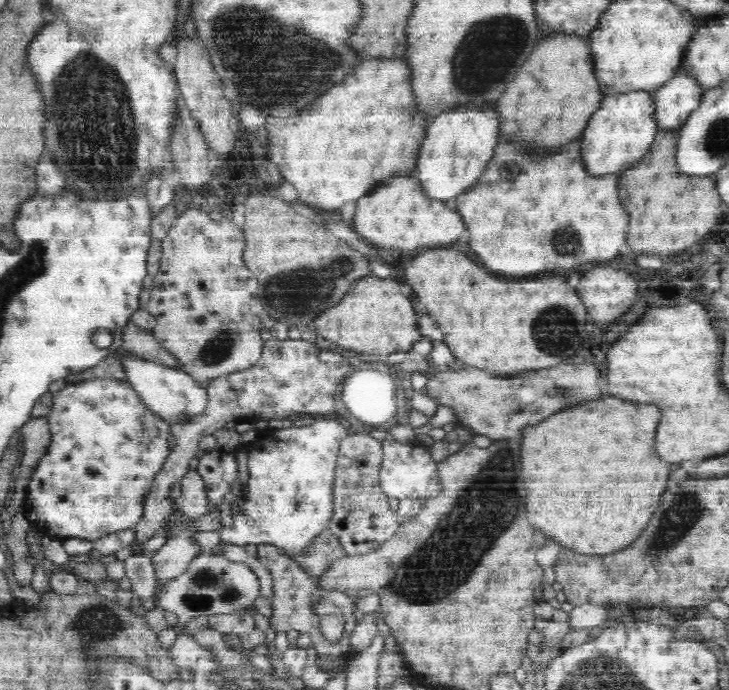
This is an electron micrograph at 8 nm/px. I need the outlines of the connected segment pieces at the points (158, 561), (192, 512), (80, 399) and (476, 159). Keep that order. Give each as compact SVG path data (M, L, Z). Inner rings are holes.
M184 530L174 538L168 538L166 546L152 554L157 586L166 584L172 578L186 572L193 558L202 552L202 548L192 542L194 530Z
M197 471L189 472L181 480L180 498L176 500L176 512L184 518L200 518L208 513L209 497L205 491L205 482Z
M94 379L80 383L66 384L63 390L53 394L52 403L52 410L46 417L49 422L49 431L51 432L51 443L29 480L26 496L21 506L23 515L28 519L31 527L39 534L60 540L80 538L93 541L107 534L118 532L118 530L135 528L136 524L140 522L142 514L144 514L144 502L146 502L146 496L150 494L150 486L152 486L156 474L162 470L168 456L171 454L171 424L148 409L146 404L140 399L140 396L134 391L134 388L126 381Z
M490 105L476 109L472 107L450 109L429 120L422 146L420 146L418 152L418 158L415 159L415 170L412 174L422 185L426 198L446 201L450 198L456 198L459 194L474 186L486 170L492 156L494 156L494 148L500 140L498 130L498 112Z

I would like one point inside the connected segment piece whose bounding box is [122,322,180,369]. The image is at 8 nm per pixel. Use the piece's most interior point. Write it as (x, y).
(137, 342)

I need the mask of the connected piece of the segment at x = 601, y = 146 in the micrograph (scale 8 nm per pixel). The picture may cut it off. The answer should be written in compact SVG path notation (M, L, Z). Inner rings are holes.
M634 91L604 96L598 110L594 111L579 139L579 156L586 172L601 177L605 174L618 174L636 165L651 149L658 123L654 114L652 93Z

